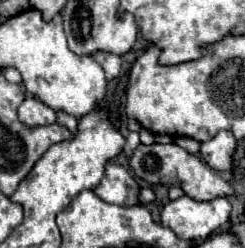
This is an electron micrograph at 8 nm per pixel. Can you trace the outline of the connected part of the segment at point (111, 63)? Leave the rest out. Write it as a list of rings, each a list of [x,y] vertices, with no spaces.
[[[94,52],[94,60],[104,68],[106,80],[114,80],[120,74],[120,56],[110,52]]]

